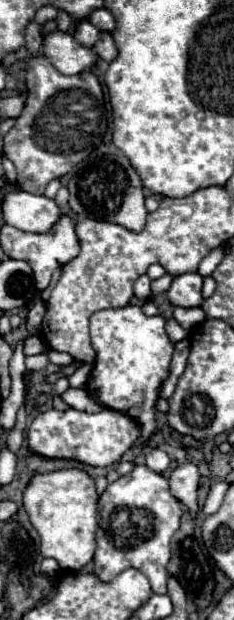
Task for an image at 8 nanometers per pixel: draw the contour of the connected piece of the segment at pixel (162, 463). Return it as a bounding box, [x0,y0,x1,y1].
[146,448,170,472]

